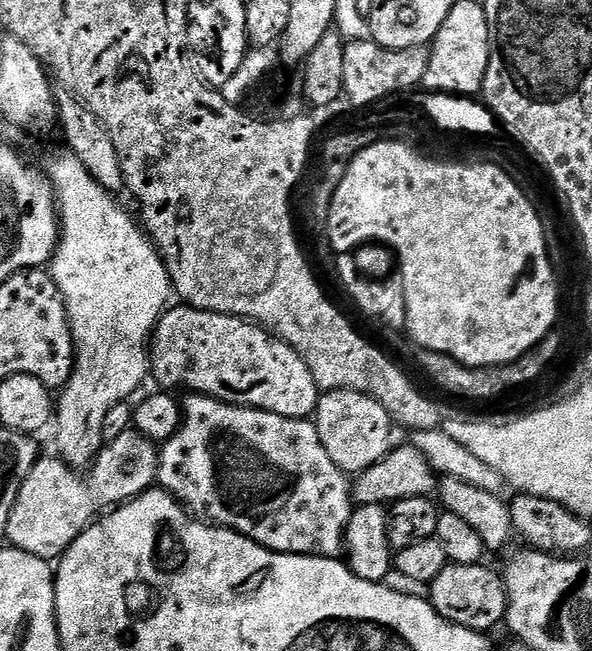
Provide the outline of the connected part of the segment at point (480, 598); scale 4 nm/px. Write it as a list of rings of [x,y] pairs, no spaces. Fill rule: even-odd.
[[[481,562],[462,566],[450,564],[442,570],[428,589],[427,599],[432,609],[444,620],[469,628],[475,632],[491,633],[496,623],[503,621],[508,615],[508,598],[504,595],[504,581],[501,573],[487,568],[487,563]]]

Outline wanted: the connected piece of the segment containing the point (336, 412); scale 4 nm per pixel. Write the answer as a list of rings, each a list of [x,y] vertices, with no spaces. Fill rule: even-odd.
[[[324,392],[316,404],[314,423],[322,438],[322,446],[326,446],[326,454],[334,458],[334,466],[338,466],[345,474],[359,474],[374,466],[392,448],[390,432],[394,421],[387,410],[374,398],[361,392]]]

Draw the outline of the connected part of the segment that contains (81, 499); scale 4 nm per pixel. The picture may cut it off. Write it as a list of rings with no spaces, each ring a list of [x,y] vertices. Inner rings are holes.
[[[135,430],[107,441],[92,461],[90,470],[83,474],[59,458],[37,459],[30,474],[26,474],[8,515],[7,543],[40,559],[55,561],[101,513],[126,504],[153,487],[159,461],[157,445]]]

